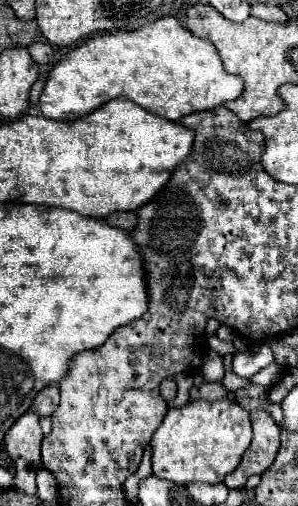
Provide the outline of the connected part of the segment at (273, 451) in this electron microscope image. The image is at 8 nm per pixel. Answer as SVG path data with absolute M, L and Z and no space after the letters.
M255 410L251 412L251 422L253 422L251 446L245 452L239 468L225 478L227 488L243 488L247 478L265 472L279 452L279 426L271 418L271 414Z

